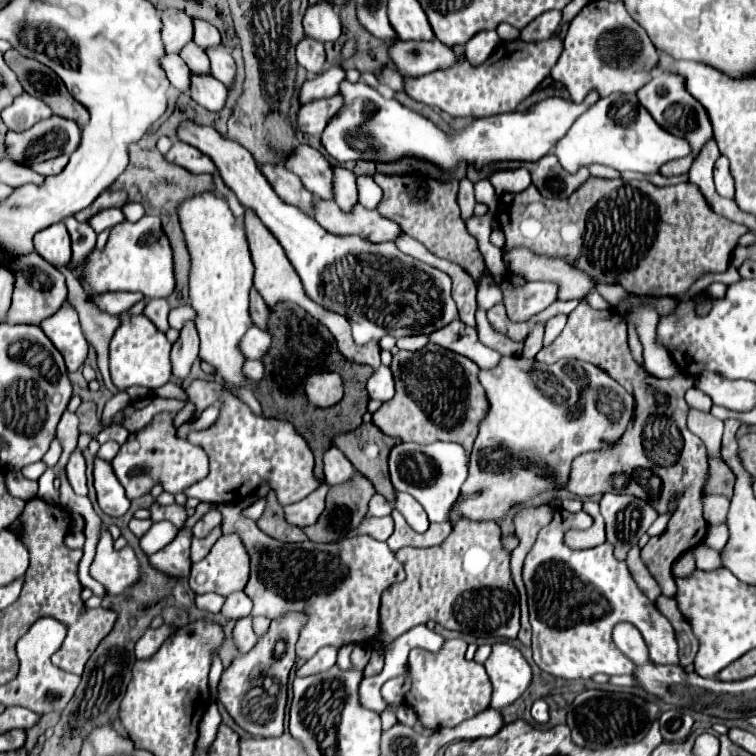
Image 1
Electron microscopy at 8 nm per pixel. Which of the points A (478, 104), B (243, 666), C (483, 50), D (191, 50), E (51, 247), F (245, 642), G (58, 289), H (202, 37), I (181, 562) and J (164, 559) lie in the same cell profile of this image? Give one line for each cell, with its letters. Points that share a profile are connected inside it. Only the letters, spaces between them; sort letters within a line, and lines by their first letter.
A
B
C
D
E
F
G
H
I J

